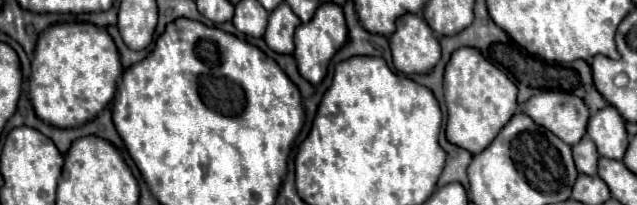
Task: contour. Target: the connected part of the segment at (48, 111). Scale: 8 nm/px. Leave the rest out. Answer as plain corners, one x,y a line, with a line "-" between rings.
87,22
51,26
39,36
31,62
29,94
35,114
57,128
81,126
113,100
121,72
117,46
105,28

